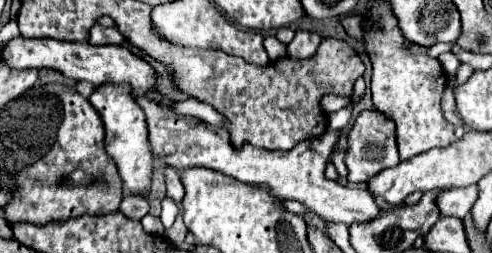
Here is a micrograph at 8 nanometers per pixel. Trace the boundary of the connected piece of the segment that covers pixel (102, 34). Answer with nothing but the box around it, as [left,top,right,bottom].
[90,24,140,54]

